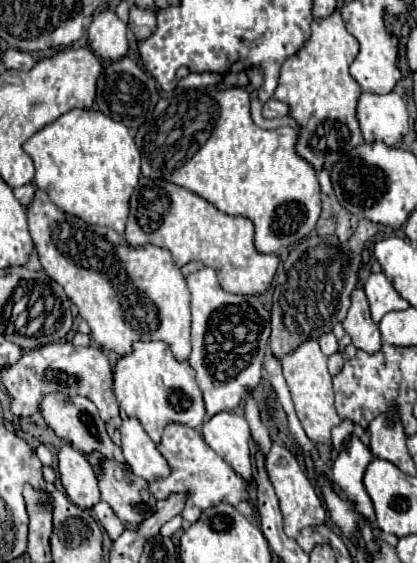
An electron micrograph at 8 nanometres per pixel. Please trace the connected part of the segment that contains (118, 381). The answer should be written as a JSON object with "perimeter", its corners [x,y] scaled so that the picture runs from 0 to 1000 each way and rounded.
{"perimeter":[[[333,606],[314,631],[300,631],[271,652],[281,716],[305,741],[333,744],[353,773],[381,787],[396,755],[429,751],[448,758],[482,758],[492,748],[492,716],[468,677],[468,659],[448,641],[424,641],[391,606]]]}

